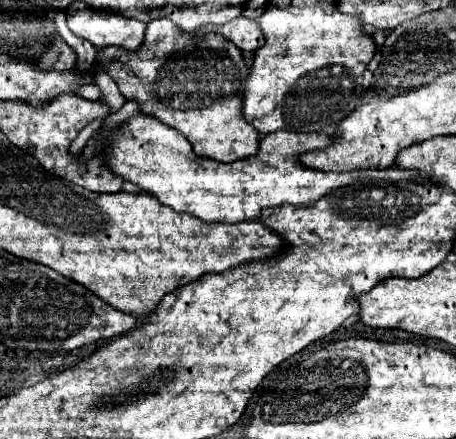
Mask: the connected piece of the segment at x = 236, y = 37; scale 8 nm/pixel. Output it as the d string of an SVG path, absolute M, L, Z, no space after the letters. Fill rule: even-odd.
M247 17L233 19L231 23L225 23L225 25L215 25L213 33L219 33L225 39L229 39L243 53L253 53L265 43L259 23L253 21L253 19L247 19Z

